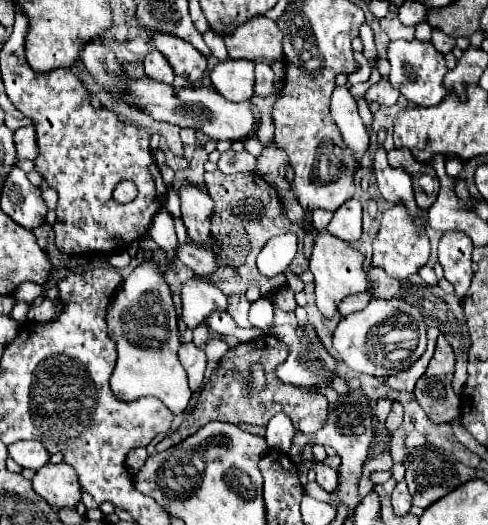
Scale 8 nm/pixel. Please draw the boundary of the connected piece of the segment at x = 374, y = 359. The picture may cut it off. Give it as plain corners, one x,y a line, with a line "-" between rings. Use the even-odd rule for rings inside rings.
376,299
370,301
368,307
364,307
358,313
350,313
344,317
334,333
334,349
338,351
340,359
354,371
368,373
374,377
388,377
400,371
406,371
422,353
426,351
426,323
424,317
416,307
406,303
404,299
-
398,329
396,333
402,333
402,341
398,343
386,343
386,335

